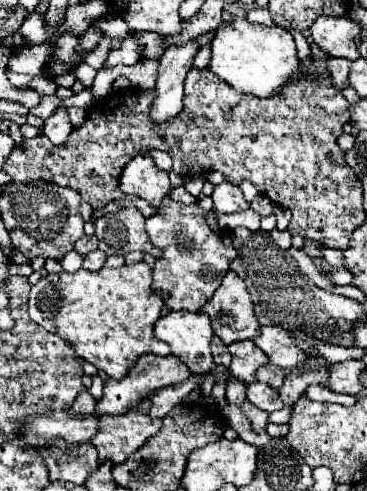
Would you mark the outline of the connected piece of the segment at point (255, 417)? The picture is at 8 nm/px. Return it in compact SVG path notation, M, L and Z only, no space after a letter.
M246 401L244 405L242 405L242 411L246 413L246 417L252 421L252 429L256 429L256 431L262 431L266 425L268 425L268 413L266 411L262 411L262 409L258 409L256 405L252 405L250 401Z

